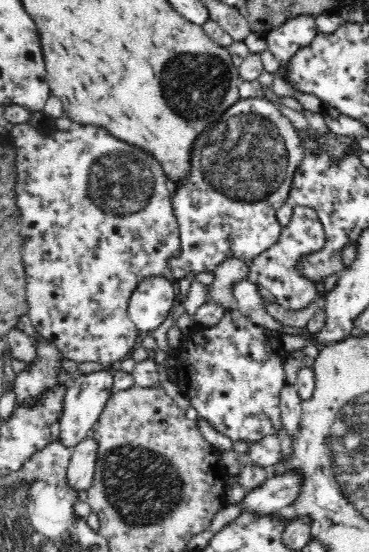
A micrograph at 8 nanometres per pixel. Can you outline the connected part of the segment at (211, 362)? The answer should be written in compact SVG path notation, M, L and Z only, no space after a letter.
M233 308L226 312L216 325L190 332L182 342L181 350L188 358L188 364L184 366L185 392L189 396L190 405L201 418L210 420L216 430L231 440L244 440L248 444L259 441L263 436L277 434L278 429L282 427L278 404L279 390L286 381L284 377L286 351L276 331L268 331L268 328L261 327L240 310Z

